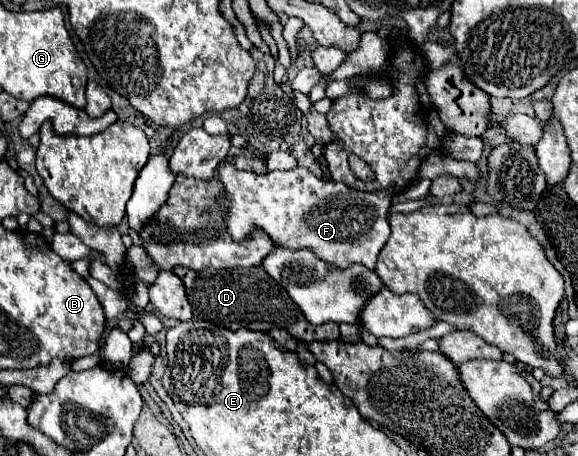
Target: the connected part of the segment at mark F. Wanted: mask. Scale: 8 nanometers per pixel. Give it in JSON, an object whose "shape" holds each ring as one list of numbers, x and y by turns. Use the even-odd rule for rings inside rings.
{"shape":[[223,162,217,168,217,178,225,190,227,212,223,214,223,220,233,240,243,242,251,238,255,230,261,230,277,248,307,248,331,268,363,264,365,268,375,270,377,254,389,238,387,212,393,192,347,188,347,184,335,180,317,178,309,168,301,166,255,174,237,170,231,162]]}

